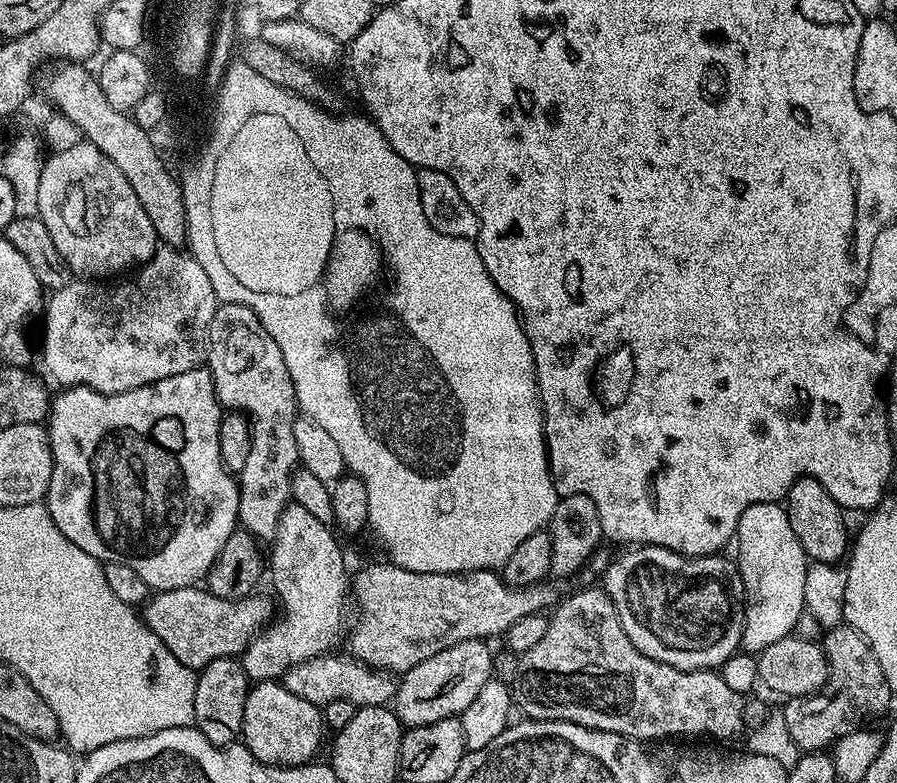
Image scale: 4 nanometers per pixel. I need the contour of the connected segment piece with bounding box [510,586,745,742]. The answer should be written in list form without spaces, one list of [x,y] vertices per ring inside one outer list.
[[[603,587],[584,588],[573,596],[568,596],[555,605],[554,611],[548,616],[546,635],[542,637],[530,650],[519,653],[517,678],[510,685],[514,703],[522,706],[525,717],[530,720],[561,720],[562,722],[574,722],[578,726],[586,726],[590,730],[602,730],[613,732],[619,736],[628,736],[632,740],[649,742],[648,740],[660,740],[665,738],[680,738],[676,736],[713,736],[716,740],[732,740],[739,732],[745,731],[744,726],[744,702],[745,697],[730,687],[723,680],[721,673],[716,670],[701,670],[699,672],[687,672],[678,670],[674,666],[666,666],[654,658],[646,658],[630,638],[626,638],[626,630],[622,630],[622,618],[618,618],[618,610],[614,610],[614,602],[604,593]]]

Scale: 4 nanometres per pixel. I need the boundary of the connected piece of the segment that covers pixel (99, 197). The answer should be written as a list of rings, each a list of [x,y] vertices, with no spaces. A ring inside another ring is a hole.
[[[87,142],[70,146],[70,150],[52,152],[43,161],[38,185],[38,212],[40,221],[46,230],[50,230],[50,238],[54,238],[54,246],[58,246],[58,254],[62,254],[64,261],[80,278],[115,277],[112,276],[115,272],[144,265],[158,247],[156,231],[146,210],[142,210],[142,202],[138,202],[138,194],[134,194],[134,186],[126,182],[122,170],[118,170],[102,150]]]

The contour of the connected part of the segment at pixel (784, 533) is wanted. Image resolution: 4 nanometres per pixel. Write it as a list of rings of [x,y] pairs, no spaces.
[[[754,503],[739,516],[734,544],[736,546],[736,565],[743,580],[744,590],[744,626],[741,647],[745,653],[759,654],[766,646],[791,635],[799,625],[805,611],[804,584],[809,559],[802,544],[791,529],[789,516],[779,503]]]

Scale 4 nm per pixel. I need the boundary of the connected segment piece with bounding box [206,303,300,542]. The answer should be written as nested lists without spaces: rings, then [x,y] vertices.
[[[217,303],[214,318],[210,318],[208,327],[208,354],[206,367],[212,372],[212,381],[216,397],[221,409],[243,412],[248,417],[248,425],[252,431],[250,438],[250,454],[246,457],[246,466],[238,474],[240,485],[240,501],[238,502],[239,527],[255,536],[257,541],[272,542],[276,538],[278,522],[285,508],[292,500],[291,482],[300,464],[298,445],[294,442],[294,422],[298,415],[294,382],[290,378],[290,370],[286,370],[286,358],[282,358],[282,350],[278,350],[278,342],[266,334],[266,326],[258,322],[258,314],[250,310],[250,306],[241,304]]]

